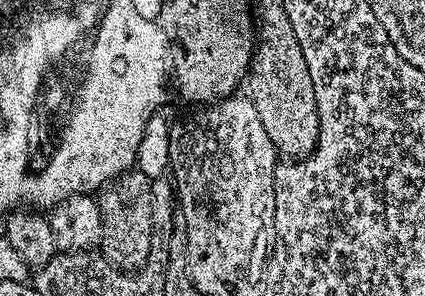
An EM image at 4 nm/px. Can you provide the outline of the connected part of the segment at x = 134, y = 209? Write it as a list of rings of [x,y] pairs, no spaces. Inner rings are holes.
[[[132,169],[120,178],[114,178],[108,186],[96,195],[101,209],[100,253],[112,266],[121,270],[136,272],[145,265],[152,248],[155,229],[155,212],[148,206],[151,202],[151,180],[142,170]],[[154,218],[154,222],[153,222]]]

